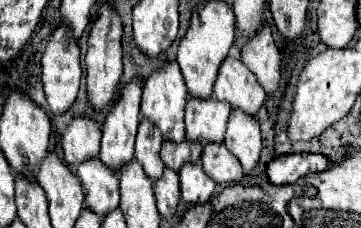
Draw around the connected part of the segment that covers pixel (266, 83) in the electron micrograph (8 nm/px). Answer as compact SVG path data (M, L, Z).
M265 24L257 36L241 48L241 62L251 68L257 76L257 82L263 86L267 94L279 90L281 82L281 54L275 46L269 26Z

